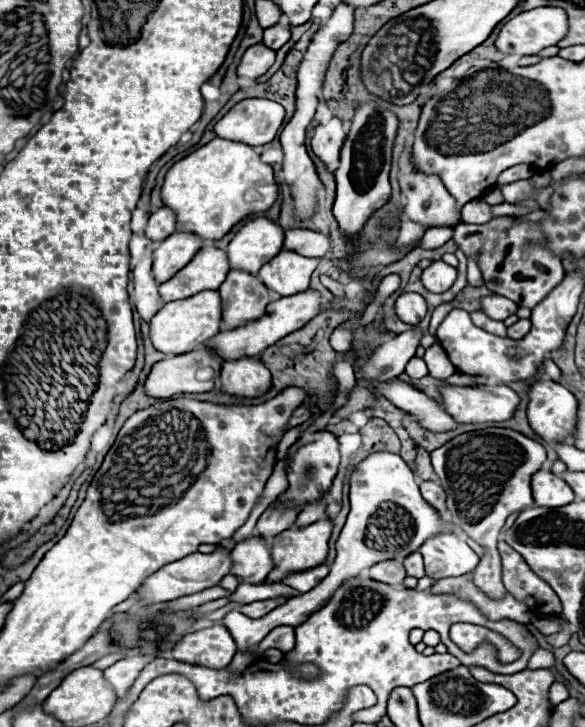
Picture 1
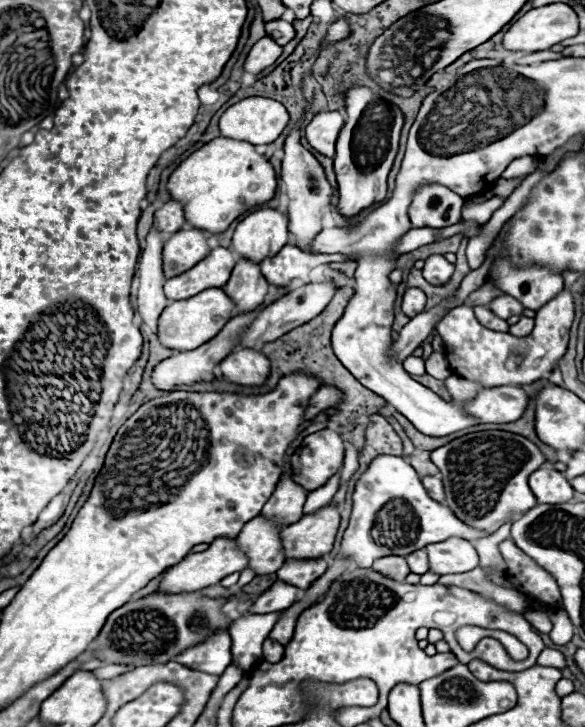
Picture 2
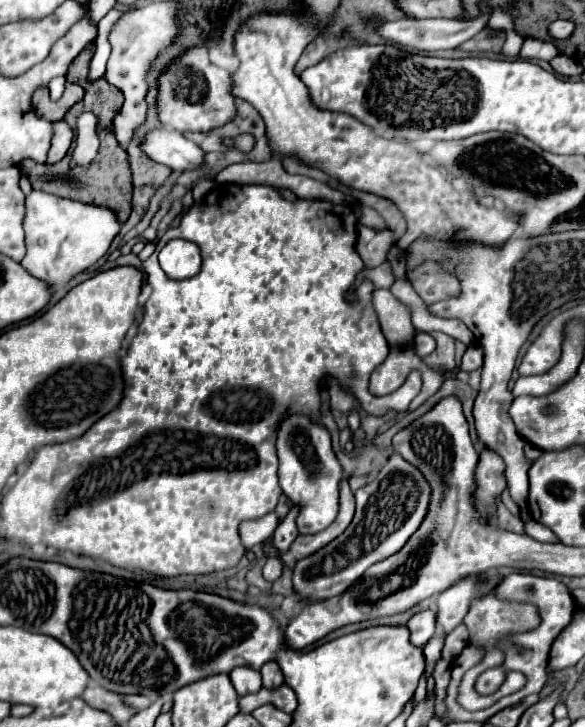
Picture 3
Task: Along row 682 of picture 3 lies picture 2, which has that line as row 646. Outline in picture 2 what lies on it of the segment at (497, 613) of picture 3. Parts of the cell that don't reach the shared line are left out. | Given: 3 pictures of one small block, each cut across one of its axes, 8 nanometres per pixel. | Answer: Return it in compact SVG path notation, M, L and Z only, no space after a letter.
M462 626L462 628L456 630L456 640L458 640L458 644L460 644L466 652L474 650L474 646L476 646L482 638L500 640L500 632L498 632L498 630L488 630L488 628L478 628L478 626Z

